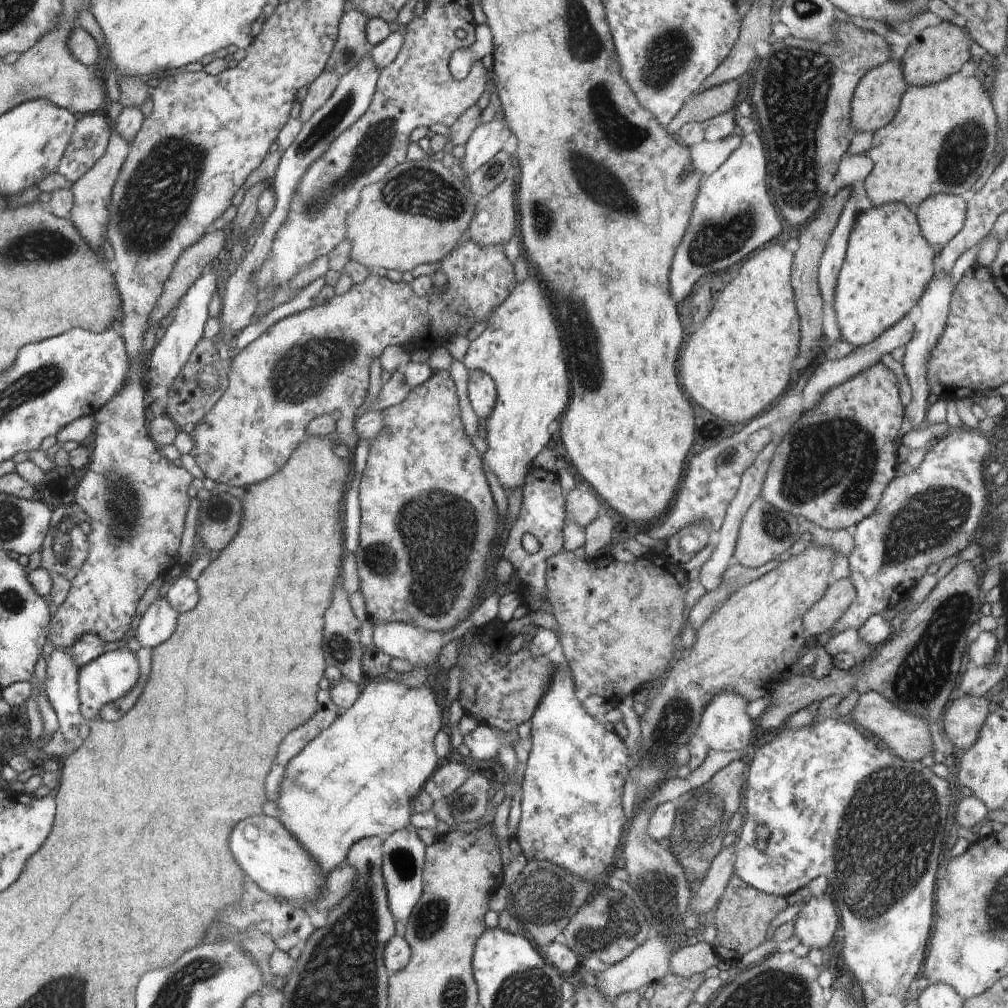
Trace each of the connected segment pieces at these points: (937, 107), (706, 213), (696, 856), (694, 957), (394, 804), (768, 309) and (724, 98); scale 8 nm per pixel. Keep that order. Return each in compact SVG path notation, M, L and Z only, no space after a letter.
M956 73L934 84L921 87L908 85L893 121L873 132L872 146L867 152L873 169L865 178L864 190L874 207L902 203L913 209L932 195L969 196L970 188L992 160L998 132L997 116L989 92L978 77L964 77Z
M752 132L744 134L740 146L718 170L701 178L690 222L676 247L669 274L670 292L676 304L692 296L701 276L728 270L782 232L778 210L768 194L767 171L762 140Z
M741 760L734 761L716 771L706 784L681 794L674 801L677 806L677 818L669 836L670 852L684 869L689 885L703 880L714 857L718 856L723 847L722 840L728 832L728 821L742 805L745 782L746 764Z
M705 937L695 945L684 944L671 954L670 973L681 977L691 977L696 973L705 973L720 959L712 947L710 937Z
M386 677L376 680L369 680L365 688L361 691L358 700L349 708L341 712L338 720L334 721L326 730L323 730L316 738L313 738L290 762L285 770L284 780L280 785L279 799L275 801L278 805L278 820L301 842L301 845L311 854L315 863L323 870L327 876L329 872L335 870L347 860L350 847L359 840L368 837L386 837L400 829L405 829L411 824L411 802L415 792L420 792L425 783L431 778L436 767L440 765L440 758L434 748L435 736L438 731L445 728L444 715L436 694L434 693L433 683L427 680L419 687L407 687L402 683L402 678L398 680L387 679Z
M773 245L765 246L764 250L758 250L754 256L744 260L744 264L737 272L732 281L722 290L719 299L714 305L713 310L707 318L698 326L696 326L694 334L688 338L684 352L680 356L680 374L682 374L682 382L684 388L688 390L688 394L706 410L710 410L712 414L728 420L730 424L740 424L746 420L752 420L761 415L768 406L772 406L772 402L776 398L782 398L784 391L787 392L788 384L790 384L790 376L792 376L792 362L799 356L799 348L801 347L801 330L799 327L799 316L795 303L795 292L791 283L791 270L794 264L794 254L786 250L785 246Z
M730 81L703 92L692 95L678 111L678 114L665 126L670 136L677 136L677 132L686 123L701 123L710 120L716 115L722 114L735 107L736 96L738 96L739 82Z

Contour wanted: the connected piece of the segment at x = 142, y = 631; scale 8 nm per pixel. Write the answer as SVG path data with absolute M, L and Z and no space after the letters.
M166 597L152 602L137 626L135 637L141 646L155 648L166 642L177 627L179 614Z

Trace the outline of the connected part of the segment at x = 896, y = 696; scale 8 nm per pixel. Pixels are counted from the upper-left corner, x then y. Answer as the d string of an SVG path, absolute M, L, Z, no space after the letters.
M966 561L957 564L953 569L941 578L937 585L924 598L923 602L918 603L916 609L910 612L904 620L900 620L901 629L896 634L891 634L887 640L876 644L873 653L861 661L860 667L850 669L849 671L841 671L834 668L823 679L816 679L812 675L796 675L791 674L790 678L785 681L778 681L775 684L772 693L772 702L768 706L766 712L757 719L756 725L766 730L775 731L782 728L788 718L801 708L808 708L812 702L822 701L826 696L840 696L844 699L852 692L865 693L868 691L876 691L878 694L885 696L896 708L902 709L918 718L932 728L932 738L934 738L933 748L938 750L948 750L949 738L942 732L942 710L946 706L946 698L950 696L950 692L956 688L956 682L961 676L960 666L962 666L962 653L966 646L966 632L972 628L980 620L980 608L982 605L983 593L980 589L980 579L976 573L978 562Z

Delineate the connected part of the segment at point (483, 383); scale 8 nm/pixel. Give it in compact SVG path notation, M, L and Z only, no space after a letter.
M479 370L469 371L468 398L473 411L482 420L486 420L493 411L497 399L497 390L491 376Z

